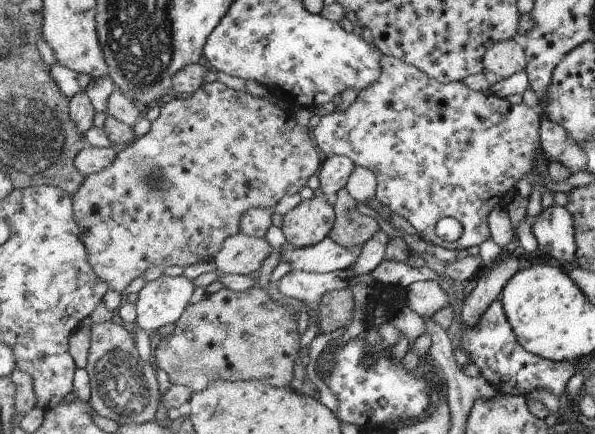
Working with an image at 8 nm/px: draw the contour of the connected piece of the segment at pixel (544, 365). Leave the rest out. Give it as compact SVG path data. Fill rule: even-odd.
M494 300L490 307L481 315L479 324L462 326L462 347L468 353L471 361L477 365L481 376L496 387L503 395L523 395L537 388L545 388L561 397L565 393L565 386L575 374L575 366L571 361L550 361L535 356L526 350L517 340L512 325L509 324L507 313L504 311L503 301Z

